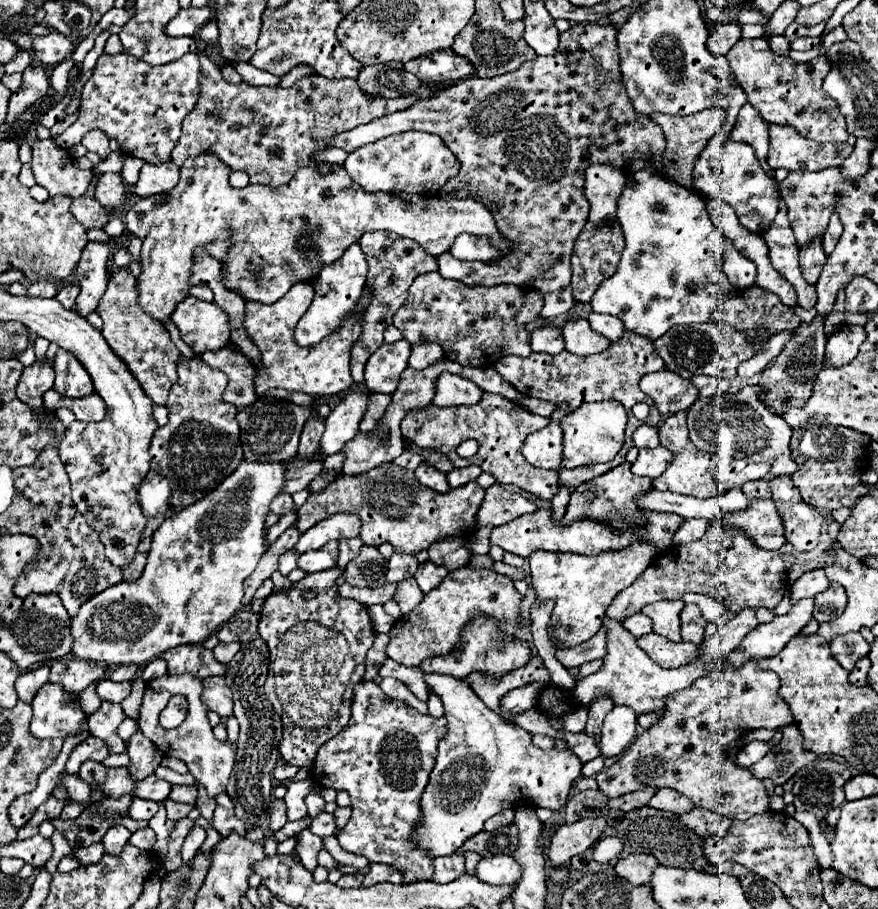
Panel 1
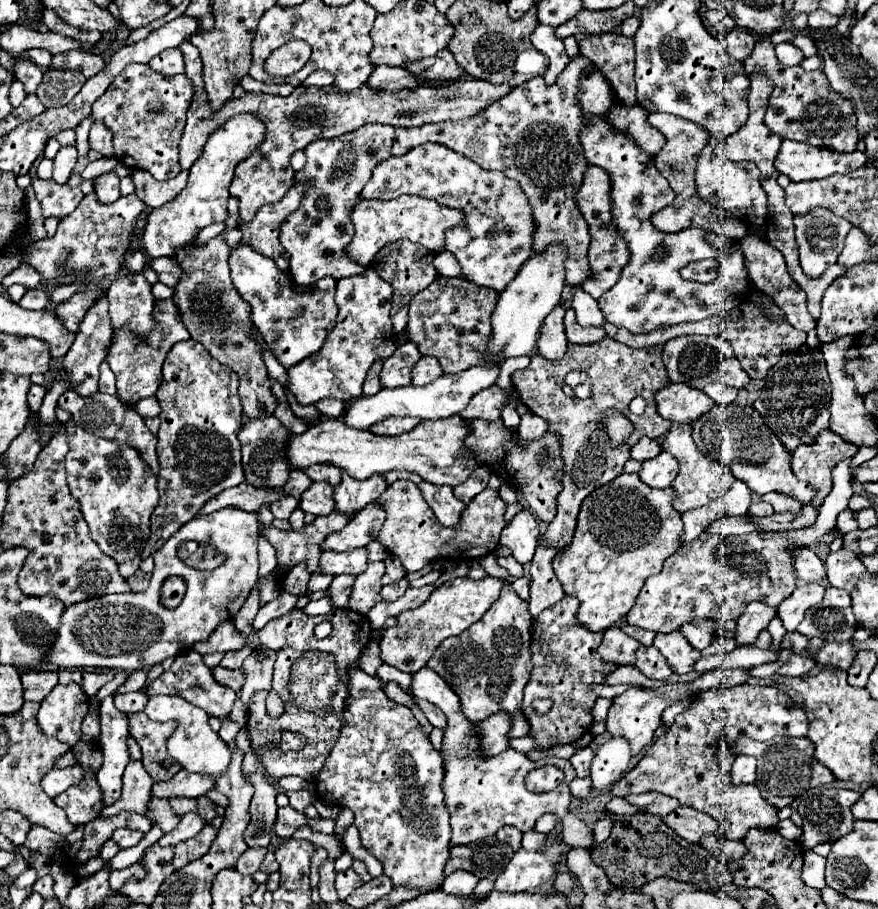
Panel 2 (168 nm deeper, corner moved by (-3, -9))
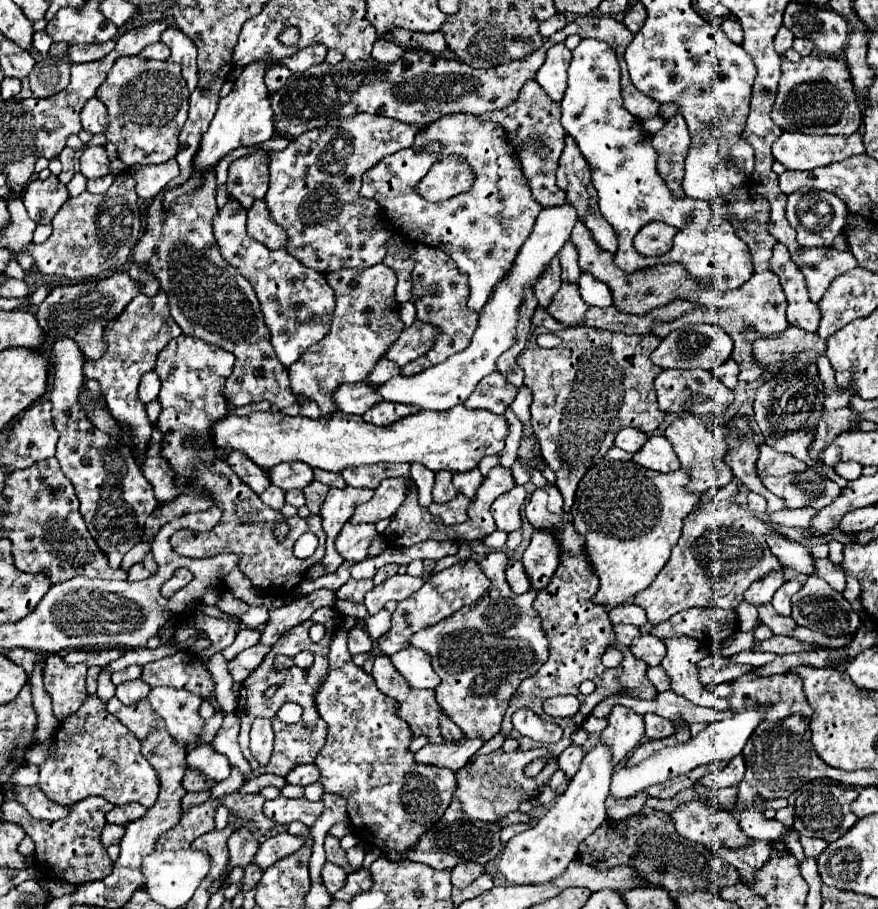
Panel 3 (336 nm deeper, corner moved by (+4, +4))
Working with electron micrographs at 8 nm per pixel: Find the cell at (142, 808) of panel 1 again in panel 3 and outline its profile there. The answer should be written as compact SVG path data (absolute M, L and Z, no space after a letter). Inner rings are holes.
M4 791L4 821L12 821L24 827L28 837L36 843L36 867L48 879L68 881L72 885L86 881L100 881L112 873L112 861L106 848L100 845L100 833L107 823L105 815L110 811L112 803L100 797L86 797L74 805L70 805L70 813L58 821L38 821L34 819L12 795L12 791Z

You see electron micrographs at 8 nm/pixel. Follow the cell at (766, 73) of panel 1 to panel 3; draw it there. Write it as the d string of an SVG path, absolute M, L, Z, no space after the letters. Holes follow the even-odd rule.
M820 53L802 57L798 63L782 57L782 79L770 117L782 131L808 135L852 135L862 123L862 109L858 107L846 61Z

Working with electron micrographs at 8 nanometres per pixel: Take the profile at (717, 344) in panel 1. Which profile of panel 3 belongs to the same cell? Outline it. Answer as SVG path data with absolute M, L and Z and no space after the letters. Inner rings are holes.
M690 323L684 325L682 329L676 329L668 333L662 343L656 347L656 351L650 355L652 363L656 363L662 369L714 369L730 359L732 353L732 339L730 335L716 327L716 325L706 325L706 323Z

